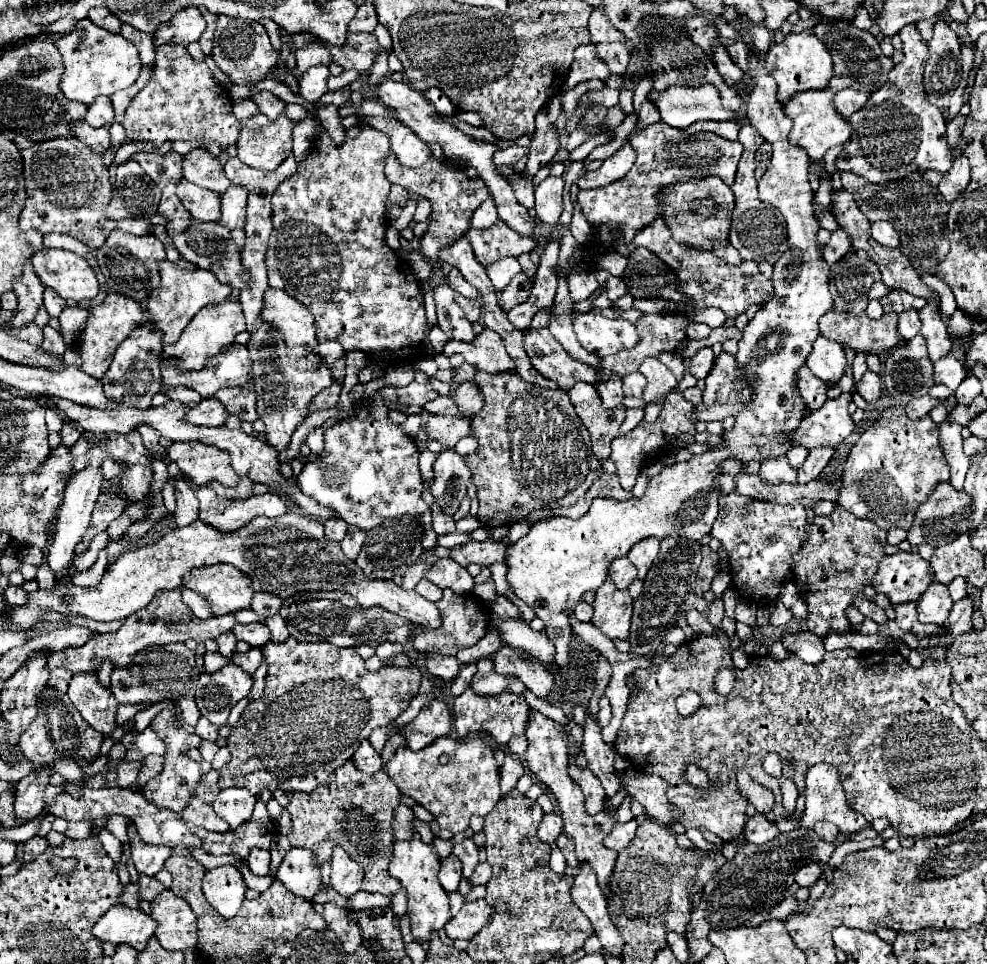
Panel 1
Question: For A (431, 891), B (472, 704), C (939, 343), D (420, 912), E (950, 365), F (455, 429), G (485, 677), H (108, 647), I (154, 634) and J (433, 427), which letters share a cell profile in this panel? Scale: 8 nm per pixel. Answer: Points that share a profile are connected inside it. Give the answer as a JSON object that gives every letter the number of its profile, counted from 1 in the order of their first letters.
{"A":1,"B":2,"C":3,"D":1,"E":4,"F":5,"G":6,"H":7,"I":7,"J":5}

